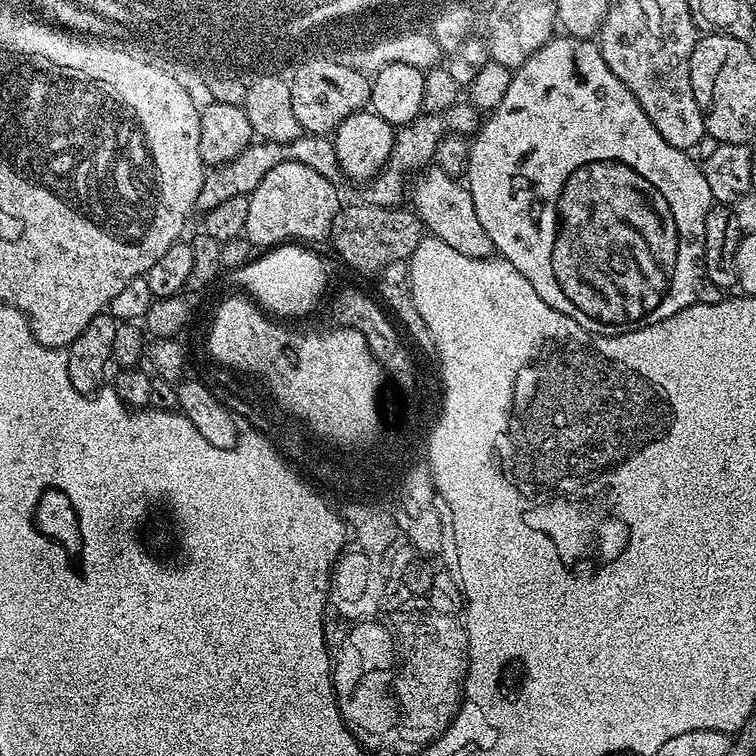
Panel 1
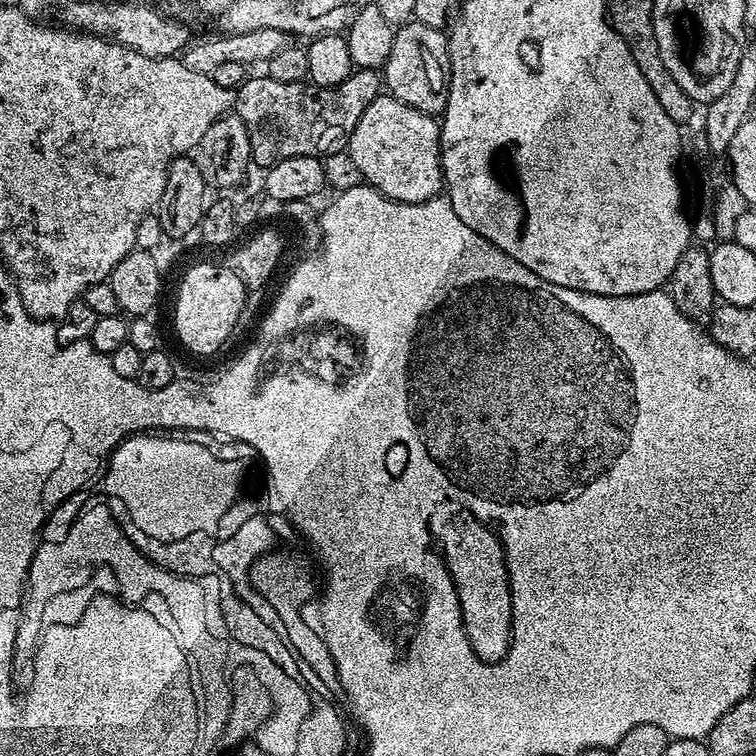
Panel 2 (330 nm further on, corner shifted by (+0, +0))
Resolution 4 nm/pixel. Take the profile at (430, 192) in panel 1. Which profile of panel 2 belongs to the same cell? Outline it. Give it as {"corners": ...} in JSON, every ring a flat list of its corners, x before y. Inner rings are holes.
{"corners":[[391,94,376,96,374,102,366,106,362,118,358,118,358,126,354,126,350,134,346,151,354,166,358,166,361,177,391,200,407,204,426,202,441,195,445,187,444,171,440,165,440,126,437,117,414,110,414,106,406,106,406,102,395,100]]}

